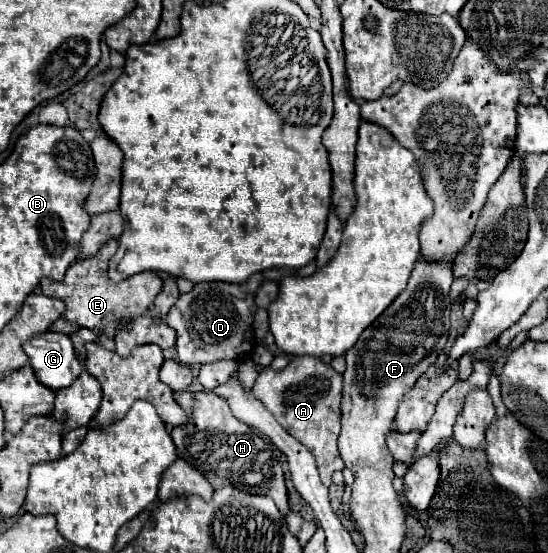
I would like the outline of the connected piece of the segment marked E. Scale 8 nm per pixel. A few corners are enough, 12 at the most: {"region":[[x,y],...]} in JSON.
{"region":[[110,240],[40,292],[66,304],[64,318],[114,338],[144,316],[162,280],[140,272],[108,278]]}

